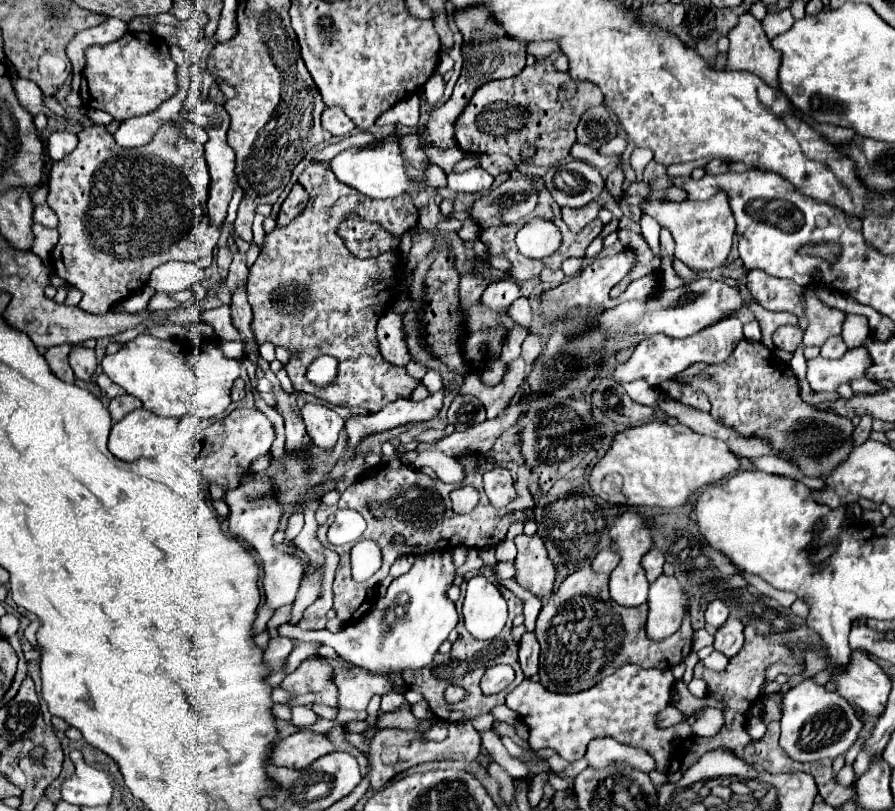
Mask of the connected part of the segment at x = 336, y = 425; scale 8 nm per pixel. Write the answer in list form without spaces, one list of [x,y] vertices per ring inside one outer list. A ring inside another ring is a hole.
[[[306,404],[300,412],[304,416],[304,424],[312,442],[330,452],[338,442],[338,434],[344,428],[344,420],[324,404]]]

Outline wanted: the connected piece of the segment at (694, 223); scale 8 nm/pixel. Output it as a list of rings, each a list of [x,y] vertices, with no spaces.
[[[718,190],[712,198],[704,202],[684,200],[680,204],[666,200],[642,200],[640,210],[652,216],[662,228],[668,228],[676,242],[676,258],[682,260],[688,268],[698,272],[710,272],[724,266],[734,238],[734,214],[728,204],[728,192]]]

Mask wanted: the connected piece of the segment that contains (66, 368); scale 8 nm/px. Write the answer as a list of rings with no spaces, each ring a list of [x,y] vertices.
[[[60,344],[56,348],[48,348],[46,354],[44,354],[52,374],[58,376],[64,382],[74,382],[74,372],[68,364],[68,354],[72,352],[72,348],[74,348],[72,344]]]

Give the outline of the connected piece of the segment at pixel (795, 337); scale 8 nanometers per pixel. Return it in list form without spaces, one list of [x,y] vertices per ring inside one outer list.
[[[780,326],[774,334],[772,334],[772,342],[776,348],[786,350],[786,352],[794,352],[800,344],[802,344],[802,336],[804,332],[798,326]]]

